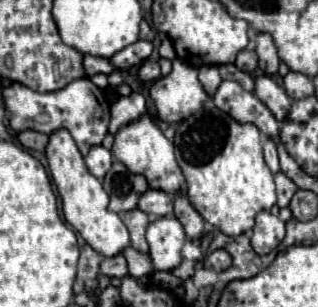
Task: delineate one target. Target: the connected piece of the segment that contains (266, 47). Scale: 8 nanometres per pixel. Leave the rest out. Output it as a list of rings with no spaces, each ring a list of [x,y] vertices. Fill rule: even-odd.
[[[257,34],[257,48],[255,48],[257,56],[259,56],[259,70],[267,76],[277,74],[279,68],[279,56],[277,56],[277,48],[273,44],[273,38],[269,34]]]

